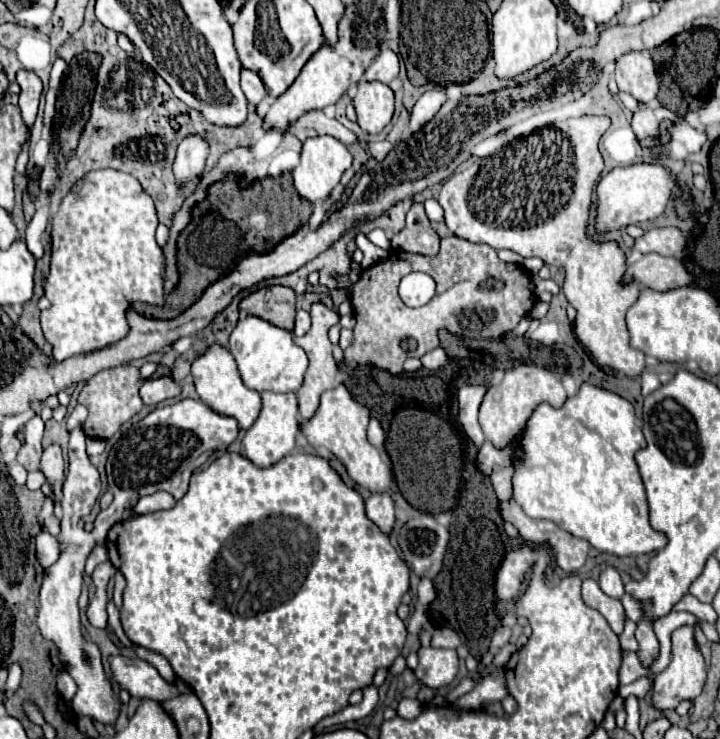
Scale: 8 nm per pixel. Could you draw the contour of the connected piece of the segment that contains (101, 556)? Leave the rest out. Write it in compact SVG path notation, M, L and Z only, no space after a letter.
M96 545L86 560L84 574L90 577L96 566L107 560L109 560L109 557L106 548Z

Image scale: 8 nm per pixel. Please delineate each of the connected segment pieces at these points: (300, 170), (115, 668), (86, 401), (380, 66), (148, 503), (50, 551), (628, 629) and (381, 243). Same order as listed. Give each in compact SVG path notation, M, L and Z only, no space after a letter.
M330 135L306 139L304 147L302 147L300 165L292 173L294 175L294 187L296 187L298 195L310 203L326 199L330 195L330 191L338 185L338 181L340 181L342 173L348 169L348 165L352 165L352 155L350 155L348 147L344 147L340 141L332 139Z
M110 655L108 657L112 679L136 699L164 699L164 695L176 695L176 691L190 691L182 681L176 685L166 683L154 665L140 657Z
M132 365L100 371L90 381L86 381L78 395L78 403L88 409L88 419L84 421L84 427L82 427L84 433L92 439L110 439L128 419L140 413L142 399L138 395L138 389L142 383L144 381L140 377L140 369Z
M384 49L374 61L372 65L366 69L364 79L366 81L380 81L380 83L390 83L394 77L398 77L398 55L390 49Z
M160 491L160 493L154 493L154 495L148 495L148 497L142 497L136 505L134 505L134 511L138 515L144 515L144 513L154 513L154 511L162 511L162 509L172 509L176 505L176 499L172 495L168 495L166 491Z
M42 531L36 537L36 557L38 557L38 561L40 561L40 565L44 569L54 565L58 561L58 557L60 557L60 543L48 531Z
M630 619L626 621L626 627L624 627L624 631L618 635L618 639L620 639L620 647L622 647L624 651L636 651L634 629L632 629L632 623L630 623Z
M372 229L366 237L368 237L368 241L372 241L374 245L378 245L382 249L390 249L390 239L386 237L386 233L382 229Z

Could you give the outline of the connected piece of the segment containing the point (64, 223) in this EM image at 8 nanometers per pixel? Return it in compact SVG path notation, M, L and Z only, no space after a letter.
M90 171L64 197L58 213L50 217L50 275L44 283L44 295L50 299L50 309L42 311L42 333L54 347L54 361L66 361L74 355L104 349L128 335L130 327L126 311L132 303L144 301L150 305L164 305L164 271L166 259L154 233L158 227L156 207L142 185L122 171Z

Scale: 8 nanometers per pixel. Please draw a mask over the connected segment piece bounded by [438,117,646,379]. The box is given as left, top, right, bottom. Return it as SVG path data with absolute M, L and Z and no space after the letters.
M572 117L572 119L566 119L562 123L556 123L552 127L546 127L546 129L538 129L534 133L530 133L528 137L518 137L514 139L514 143L506 145L502 151L498 151L496 155L492 157L486 157L484 161L474 161L472 165L468 165L466 169L462 171L456 171L440 189L440 197L438 197L438 203L442 205L444 213L446 213L446 227L460 239L468 239L472 243L486 243L490 245L492 249L510 249L510 251L516 251L518 255L522 257L540 257L546 265L558 265L558 267L564 267L566 269L566 281L564 281L564 295L566 299L576 307L578 315L576 315L576 321L574 321L574 333L576 337L580 339L580 343L592 353L592 357L596 359L596 363L600 367L612 367L620 373L624 373L626 377L630 379L636 379L644 373L646 369L646 357L642 351L636 351L630 347L630 335L628 335L628 327L626 327L626 311L628 307L632 307L638 299L638 287L636 283L632 283L632 287L620 287L620 275L624 275L624 263L626 263L626 257L624 253L620 251L620 247L616 243L598 243L598 241L592 241L588 235L586 235L586 223L588 223L588 217L590 217L590 205L592 205L592 189L596 187L598 179L600 179L600 173L604 169L604 161L602 161L602 155L598 151L598 141L600 137L604 135L604 131L610 127L610 119L608 117Z

